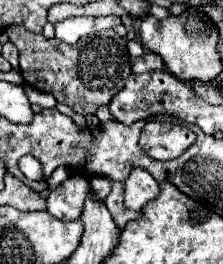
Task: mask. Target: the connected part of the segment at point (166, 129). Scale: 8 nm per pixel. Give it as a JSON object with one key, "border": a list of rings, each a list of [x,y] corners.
{"border":[[[150,120],[140,134],[140,148],[156,160],[178,158],[190,144],[194,144],[194,132],[170,122]]]}

